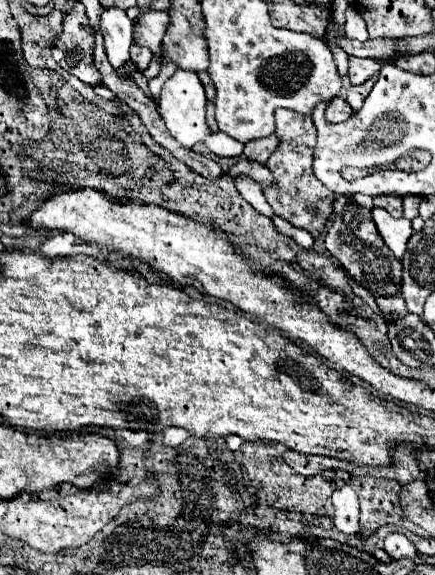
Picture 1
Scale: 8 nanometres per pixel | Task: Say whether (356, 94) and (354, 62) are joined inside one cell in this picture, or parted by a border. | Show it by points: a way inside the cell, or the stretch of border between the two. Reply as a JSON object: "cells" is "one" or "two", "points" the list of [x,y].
{"cells":"two","points":[[348,84],[362,85],[363,83],[365,83],[365,81],[367,81],[367,79],[370,79],[372,76],[378,74]]}

